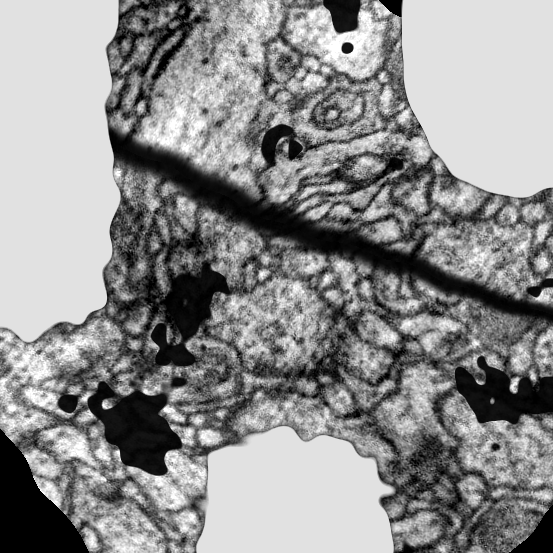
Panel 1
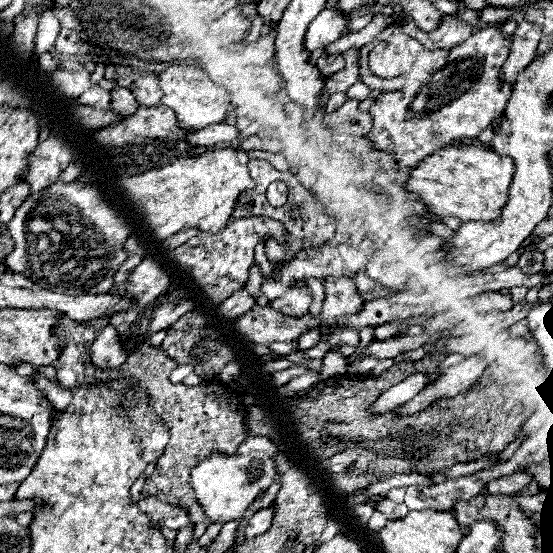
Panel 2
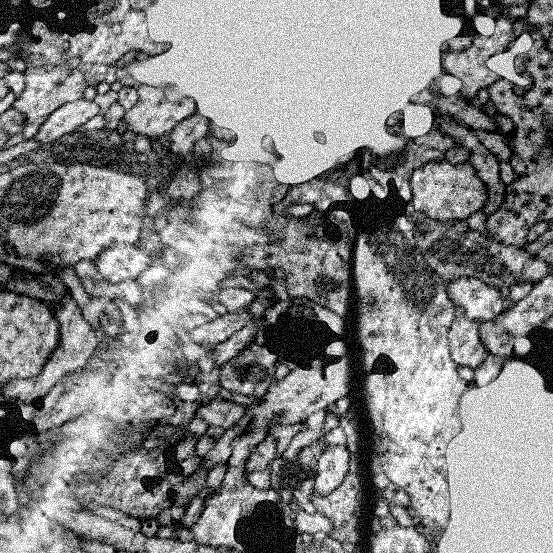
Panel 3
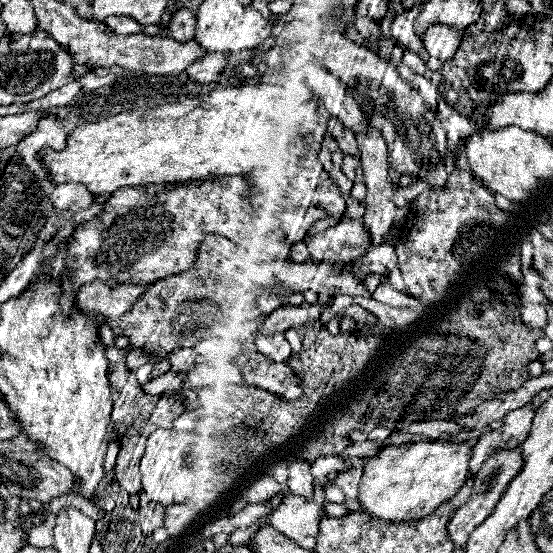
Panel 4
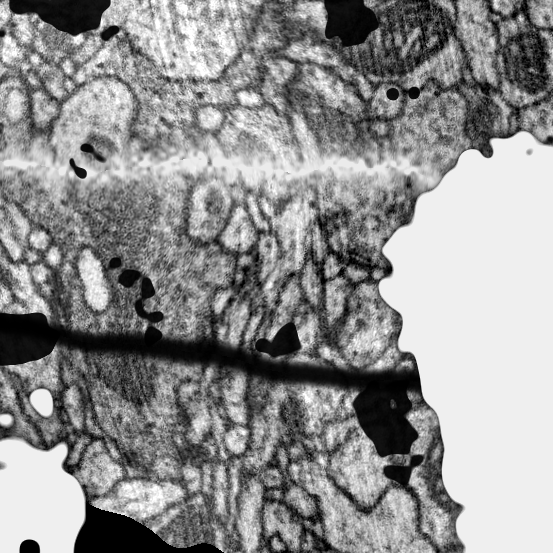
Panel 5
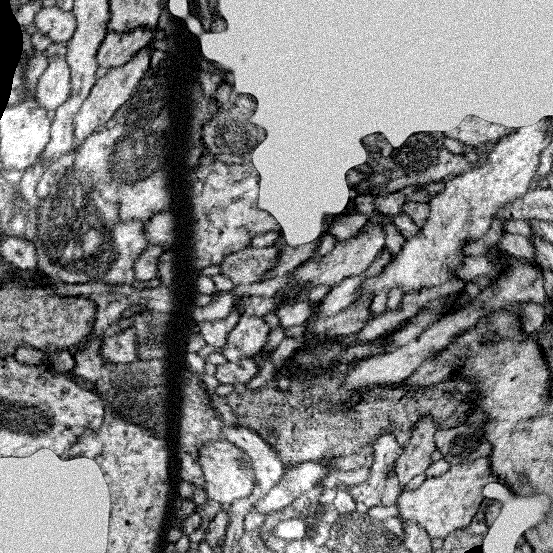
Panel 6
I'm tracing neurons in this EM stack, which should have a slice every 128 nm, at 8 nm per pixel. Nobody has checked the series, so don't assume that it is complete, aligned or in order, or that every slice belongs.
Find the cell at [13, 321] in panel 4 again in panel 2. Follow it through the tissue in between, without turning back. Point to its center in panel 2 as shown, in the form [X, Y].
[93, 454]

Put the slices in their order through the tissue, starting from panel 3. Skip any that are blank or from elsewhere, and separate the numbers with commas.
3, 1, 6, 2, 5, 4

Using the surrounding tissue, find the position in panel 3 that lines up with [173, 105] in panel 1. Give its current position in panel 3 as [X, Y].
[436, 397]

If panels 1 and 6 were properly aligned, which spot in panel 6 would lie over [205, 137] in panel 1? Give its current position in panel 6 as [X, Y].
[483, 345]

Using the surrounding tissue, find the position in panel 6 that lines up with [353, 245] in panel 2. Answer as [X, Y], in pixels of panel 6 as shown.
[389, 176]

